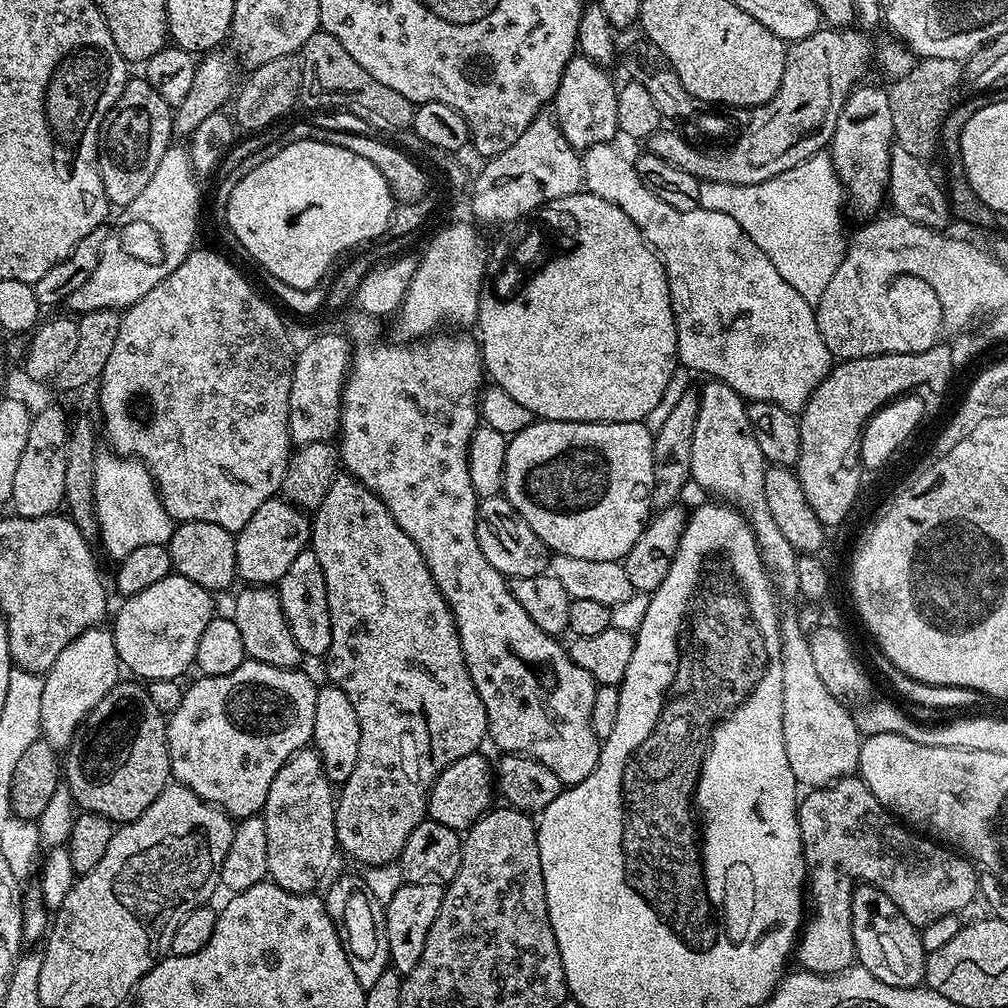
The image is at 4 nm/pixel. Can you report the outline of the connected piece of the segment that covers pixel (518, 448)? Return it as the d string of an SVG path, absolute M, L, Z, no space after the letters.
M537 419L511 437L504 463L503 495L526 518L530 530L557 556L623 561L638 542L654 512L653 433L644 422L591 424L573 420Z

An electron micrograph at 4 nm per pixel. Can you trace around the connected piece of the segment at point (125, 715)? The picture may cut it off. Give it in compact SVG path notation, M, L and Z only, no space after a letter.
M121 682L94 706L94 710L80 725L76 737L66 749L66 763L62 772L66 777L66 787L72 799L83 811L100 814L102 818L112 821L113 825L128 824L158 798L158 794L170 783L170 758L168 757L168 730L165 713L154 706L152 695L147 687L140 682L127 684Z

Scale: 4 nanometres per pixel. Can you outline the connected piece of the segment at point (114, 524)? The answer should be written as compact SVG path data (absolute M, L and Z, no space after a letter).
M101 451L96 457L96 465L94 466L94 498L96 499L96 523L98 525L99 543L104 543L104 548L113 556L113 561L119 562L126 558L126 554L130 554L130 550L138 550L138 546L154 546L155 544L167 545L168 540L172 537L174 521L172 515L162 506L160 494L156 490L156 483L152 481L152 476L148 472L148 468L135 458L125 458L113 454L111 451Z

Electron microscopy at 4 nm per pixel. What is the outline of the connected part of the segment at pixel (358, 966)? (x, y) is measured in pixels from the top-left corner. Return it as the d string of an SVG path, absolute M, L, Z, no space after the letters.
M359 875L344 876L341 880L334 881L328 896L323 897L323 902L328 908L330 918L335 920L342 933L344 947L351 957L350 970L354 970L354 978L358 978L364 989L374 986L374 982L378 982L378 978L382 978L382 974L390 968L390 942L386 938L385 905L381 904L378 898L374 898L374 894Z

